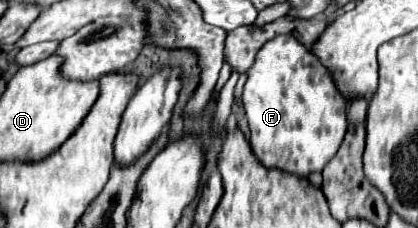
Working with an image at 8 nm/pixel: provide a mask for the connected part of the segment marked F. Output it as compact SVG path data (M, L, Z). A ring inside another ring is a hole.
M292 35L270 39L256 55L244 85L250 145L266 167L282 167L308 177L336 155L346 133L346 99L336 91L330 71Z

